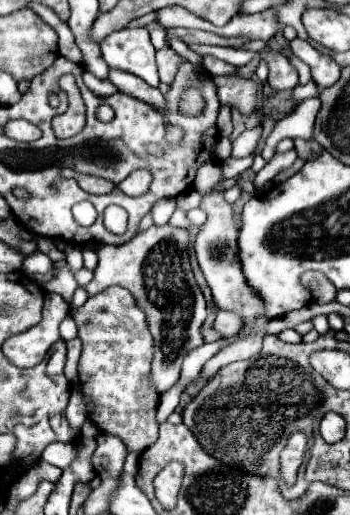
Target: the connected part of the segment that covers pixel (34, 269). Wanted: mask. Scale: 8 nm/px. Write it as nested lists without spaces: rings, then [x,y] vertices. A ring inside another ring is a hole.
[[[36,250],[30,256],[26,256],[24,262],[22,262],[22,270],[26,274],[42,274],[42,272],[46,272],[50,268],[52,268],[52,260],[44,252],[40,252],[40,250]]]

